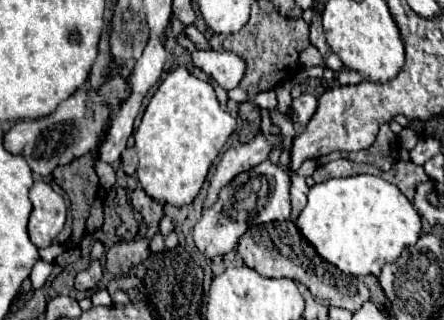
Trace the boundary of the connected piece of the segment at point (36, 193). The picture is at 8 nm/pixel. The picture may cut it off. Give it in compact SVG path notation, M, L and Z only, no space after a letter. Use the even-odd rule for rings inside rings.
M45 181L33 183L29 199L33 203L29 217L29 237L33 245L49 247L65 225L65 201Z

